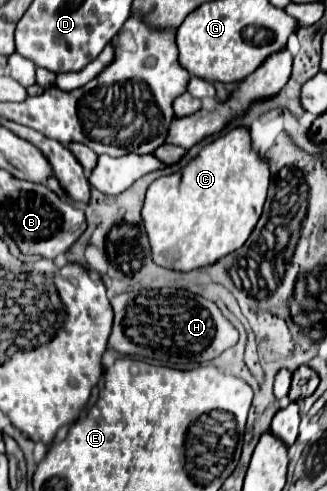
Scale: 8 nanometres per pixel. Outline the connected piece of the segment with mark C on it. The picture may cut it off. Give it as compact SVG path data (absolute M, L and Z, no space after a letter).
M233 128L203 146L201 154L183 170L157 178L141 210L151 258L157 266L191 272L211 266L245 244L267 198L269 166L251 148L245 128Z

